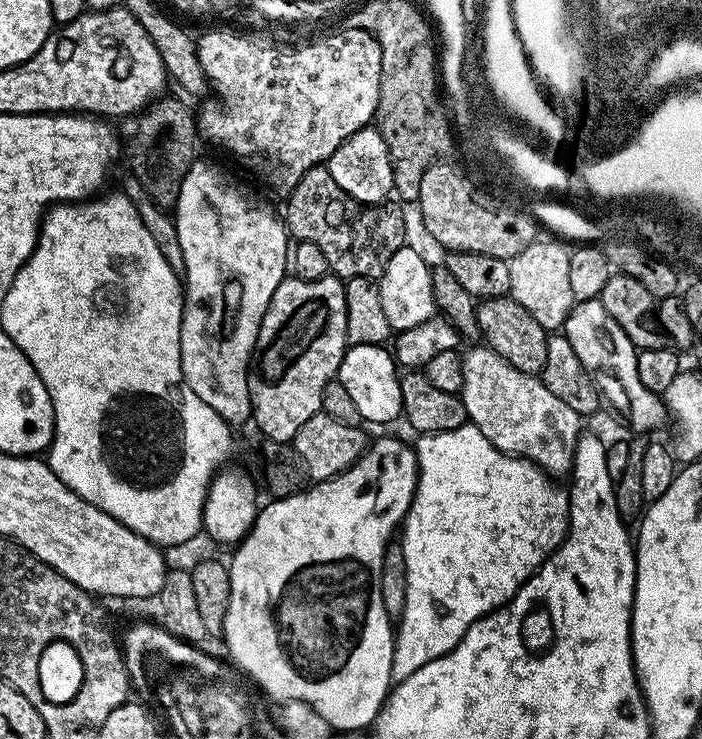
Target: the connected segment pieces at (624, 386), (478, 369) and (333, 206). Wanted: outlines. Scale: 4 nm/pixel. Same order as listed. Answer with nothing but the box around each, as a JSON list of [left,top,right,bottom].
[[562,300,666,434],[462,346,582,478],[282,166,405,282]]

